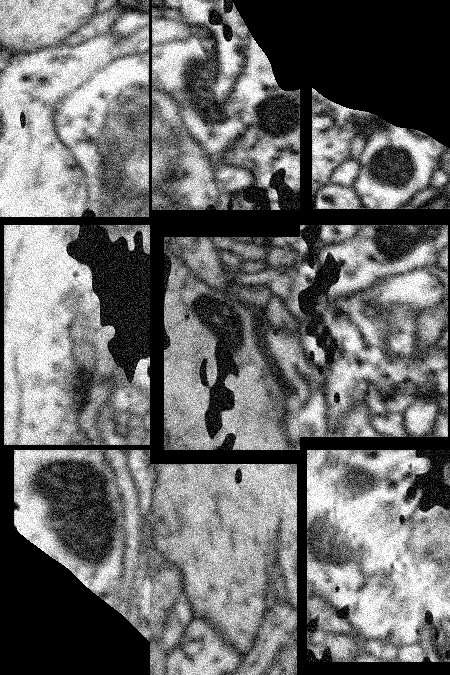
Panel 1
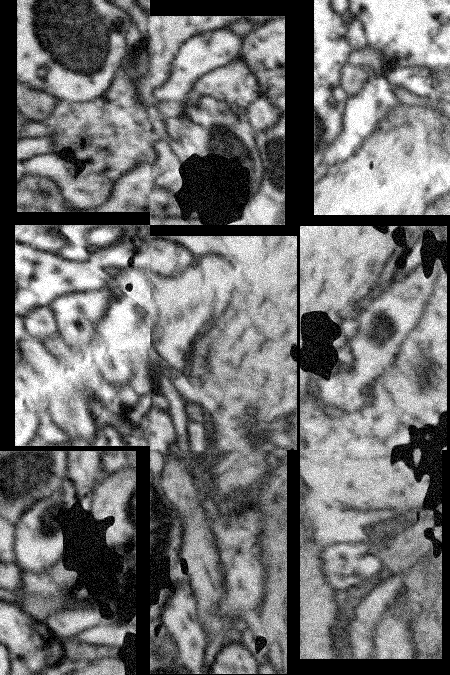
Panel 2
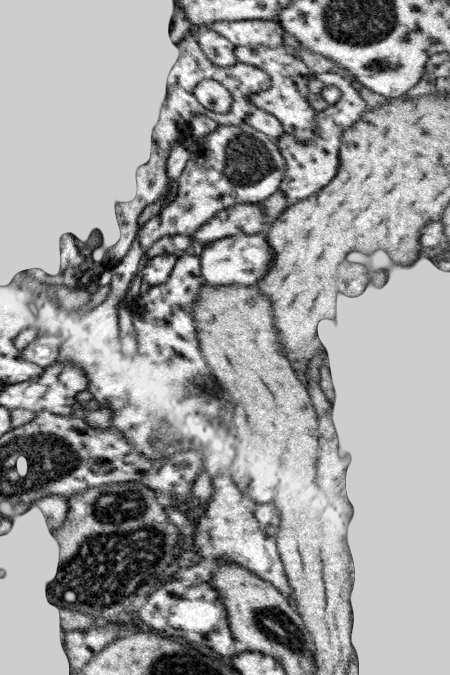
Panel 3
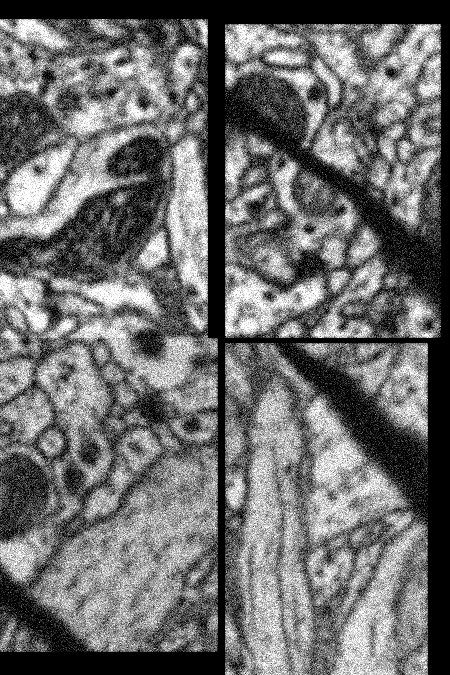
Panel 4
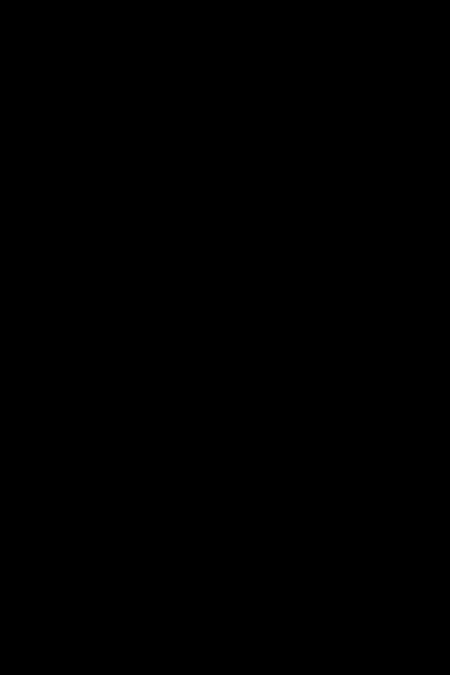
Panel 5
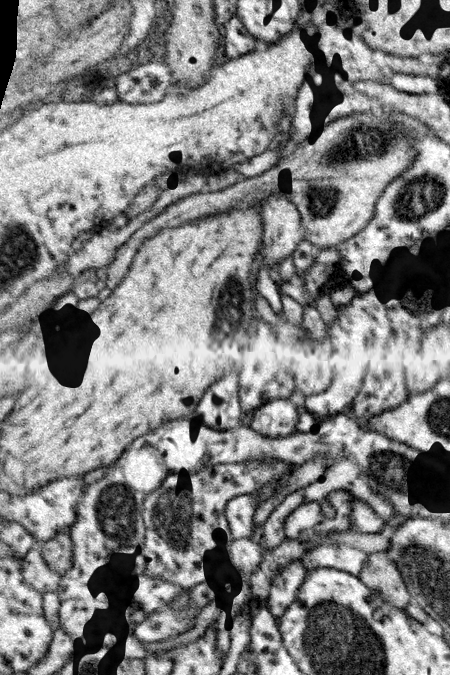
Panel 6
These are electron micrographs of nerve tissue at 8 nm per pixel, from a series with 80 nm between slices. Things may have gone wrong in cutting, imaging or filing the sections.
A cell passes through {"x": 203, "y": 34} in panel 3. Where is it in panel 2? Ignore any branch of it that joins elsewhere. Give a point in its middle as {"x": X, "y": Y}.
{"x": 210, "y": 51}

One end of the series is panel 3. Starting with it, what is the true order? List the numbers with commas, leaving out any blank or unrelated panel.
3, 4, 2, 6, 1

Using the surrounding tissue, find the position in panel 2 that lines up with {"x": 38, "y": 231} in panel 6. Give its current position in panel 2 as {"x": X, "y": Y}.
{"x": 411, "y": 400}

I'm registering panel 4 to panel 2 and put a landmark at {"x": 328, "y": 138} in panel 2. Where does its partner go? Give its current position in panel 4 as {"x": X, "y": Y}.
{"x": 95, "y": 489}

